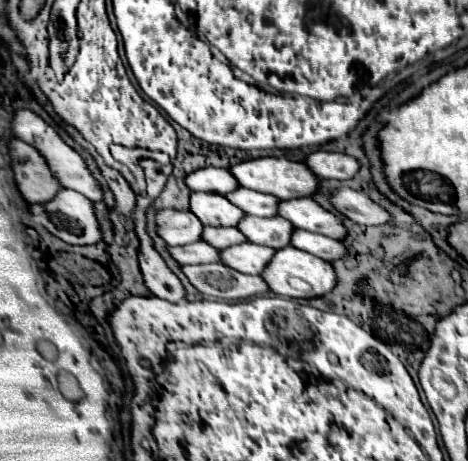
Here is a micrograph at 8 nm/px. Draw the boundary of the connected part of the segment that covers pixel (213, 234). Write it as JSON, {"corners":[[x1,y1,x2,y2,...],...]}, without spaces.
{"corners":[[204,227,202,239,220,249,226,249,230,245,238,245,238,243,246,241,246,237,238,229,236,231,228,231,228,229,236,229,236,227]]}

